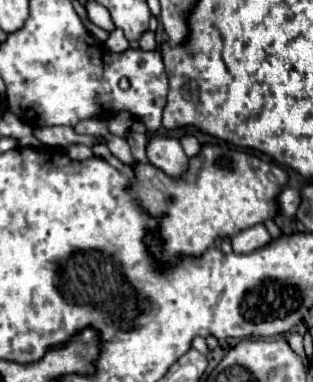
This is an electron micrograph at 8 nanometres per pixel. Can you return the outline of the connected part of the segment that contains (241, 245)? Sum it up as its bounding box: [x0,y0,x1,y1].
[233,224,269,254]

